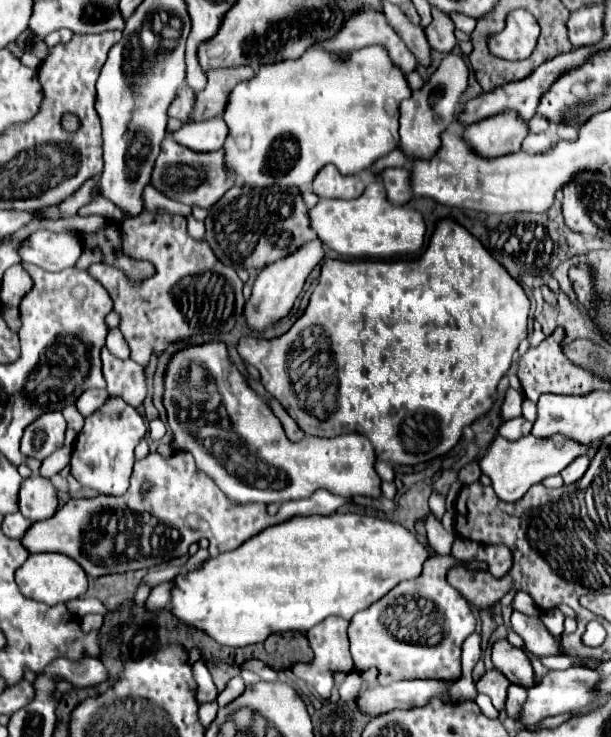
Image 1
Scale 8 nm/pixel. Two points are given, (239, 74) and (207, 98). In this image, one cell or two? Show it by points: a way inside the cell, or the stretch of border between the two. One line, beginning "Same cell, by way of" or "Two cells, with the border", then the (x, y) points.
Same cell, by way of (221, 80)

